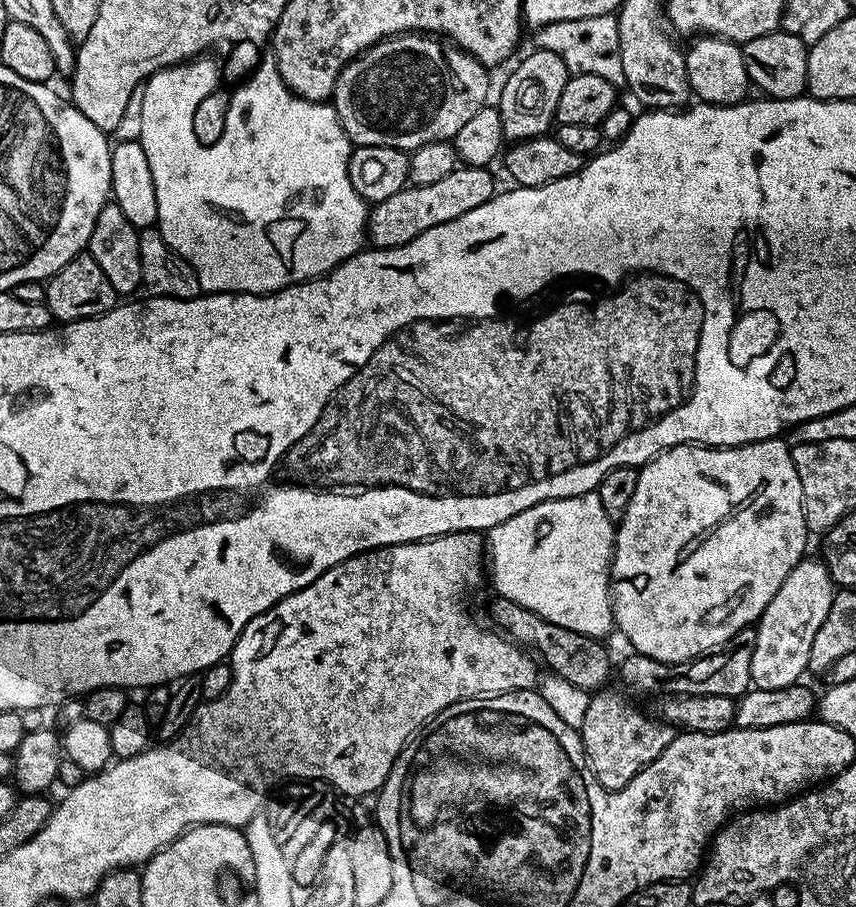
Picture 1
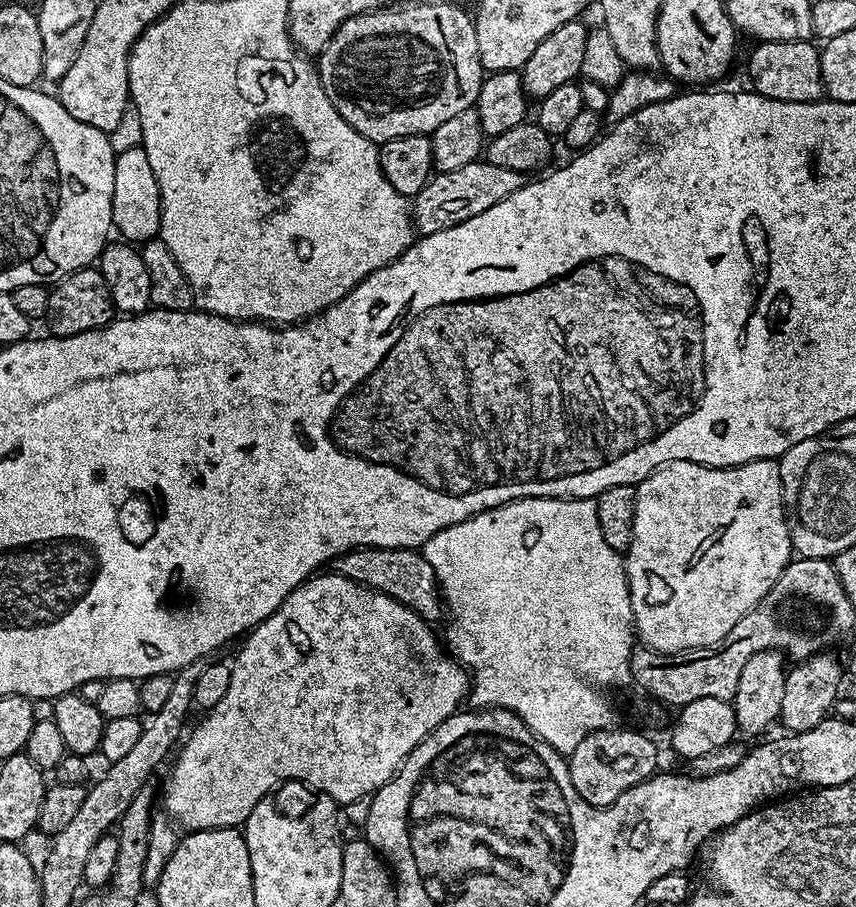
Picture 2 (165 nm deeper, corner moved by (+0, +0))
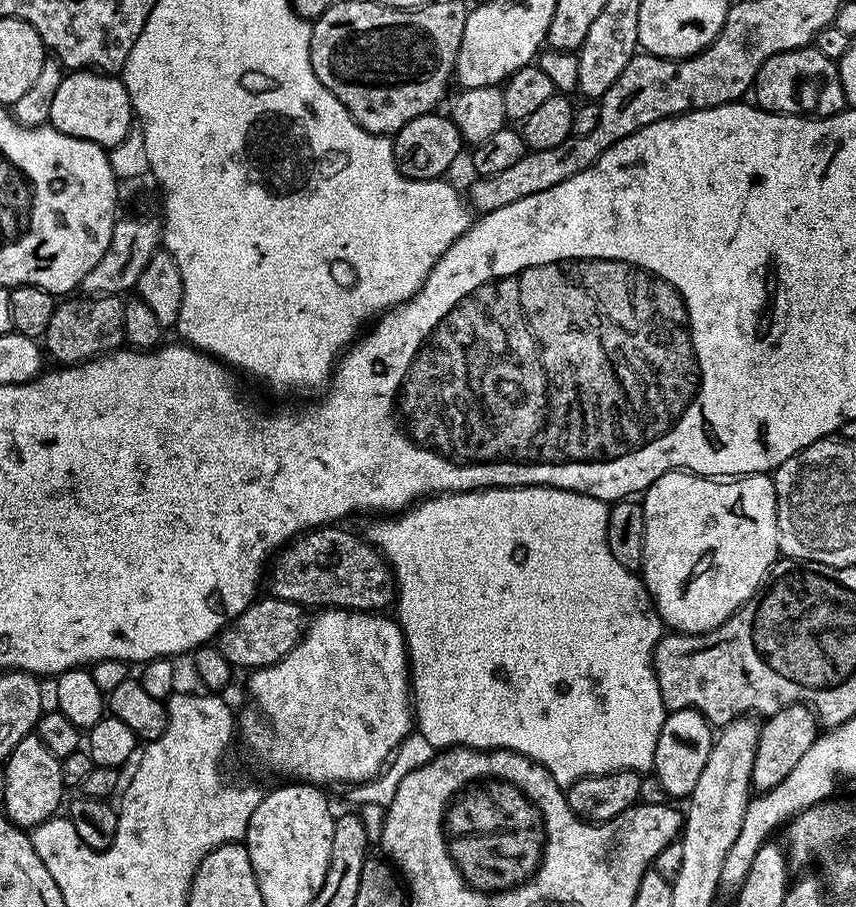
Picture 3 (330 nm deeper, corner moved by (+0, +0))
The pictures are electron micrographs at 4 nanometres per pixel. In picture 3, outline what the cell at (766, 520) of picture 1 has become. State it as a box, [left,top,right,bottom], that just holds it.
[642,470,780,634]

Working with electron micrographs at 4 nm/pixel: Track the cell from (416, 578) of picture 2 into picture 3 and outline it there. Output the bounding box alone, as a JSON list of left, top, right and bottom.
[270,526,396,613]

